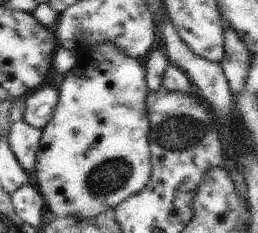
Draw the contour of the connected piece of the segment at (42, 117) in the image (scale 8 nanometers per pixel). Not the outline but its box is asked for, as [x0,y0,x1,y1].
[22,81,59,129]

